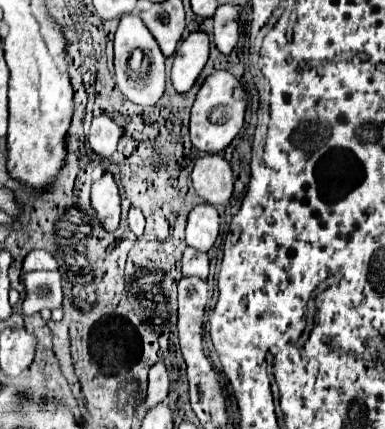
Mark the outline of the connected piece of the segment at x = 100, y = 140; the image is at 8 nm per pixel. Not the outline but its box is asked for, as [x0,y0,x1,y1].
[89,116,123,158]

